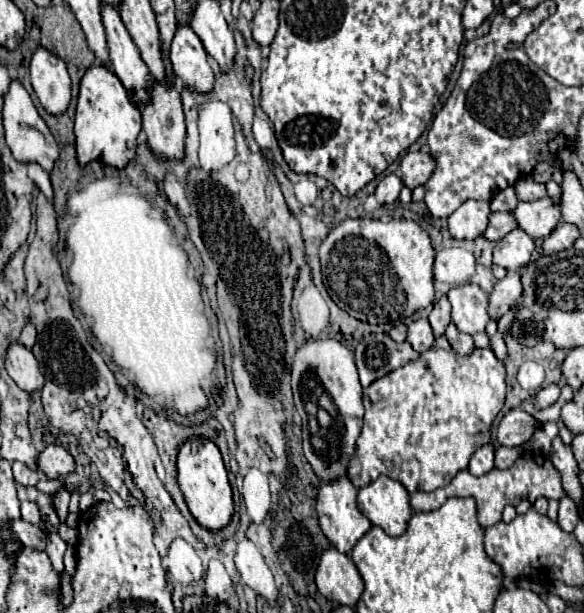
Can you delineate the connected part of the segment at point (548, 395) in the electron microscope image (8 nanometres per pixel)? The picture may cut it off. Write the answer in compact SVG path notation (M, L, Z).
M552 383L552 385L542 387L542 389L536 393L536 397L534 397L534 405L536 405L538 409L550 407L552 403L556 403L556 401L558 401L558 397L560 397L560 385Z

